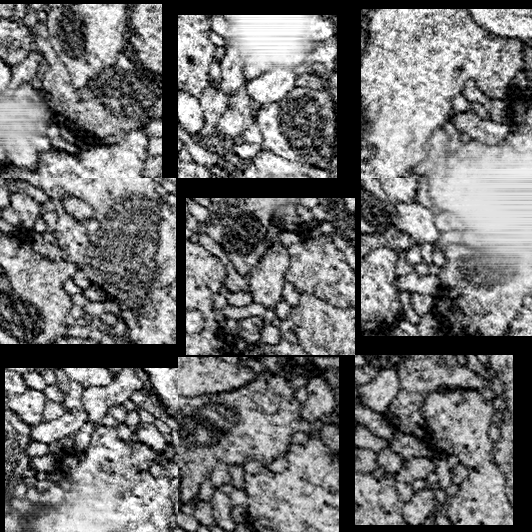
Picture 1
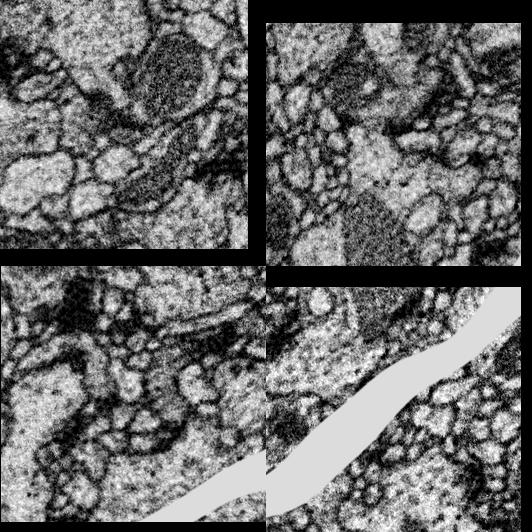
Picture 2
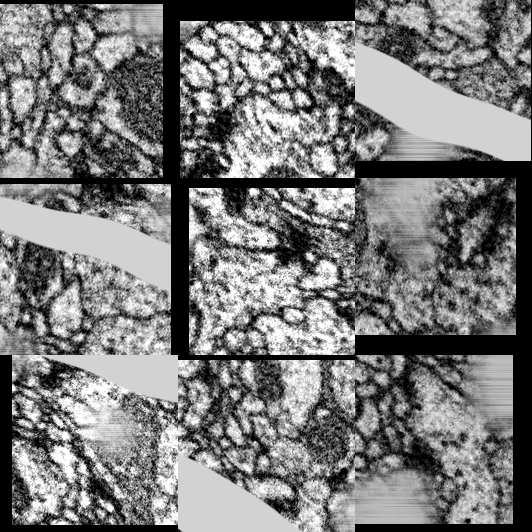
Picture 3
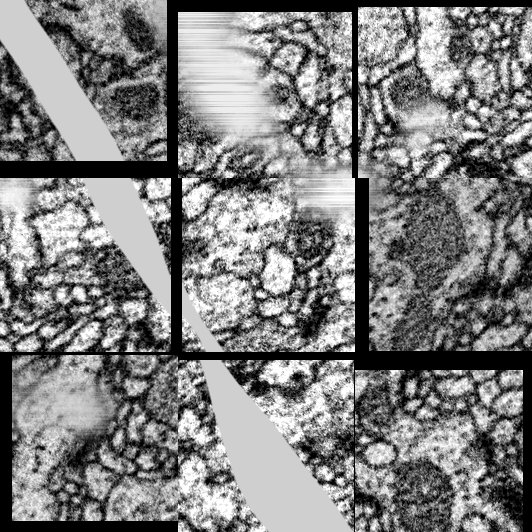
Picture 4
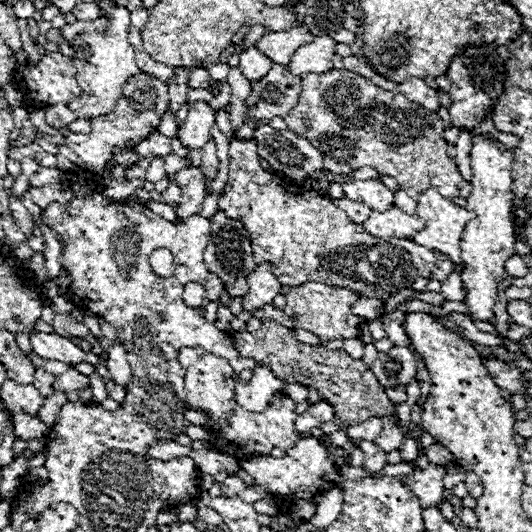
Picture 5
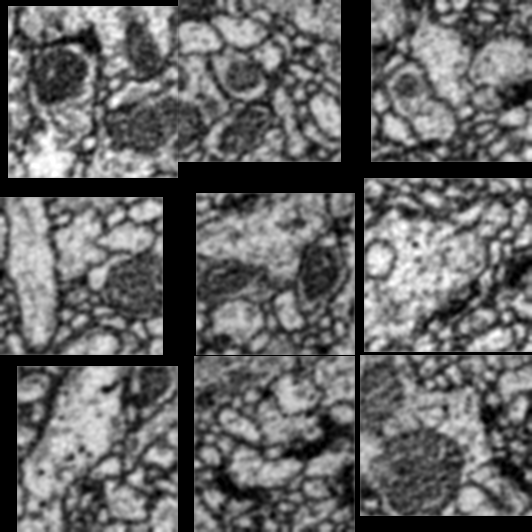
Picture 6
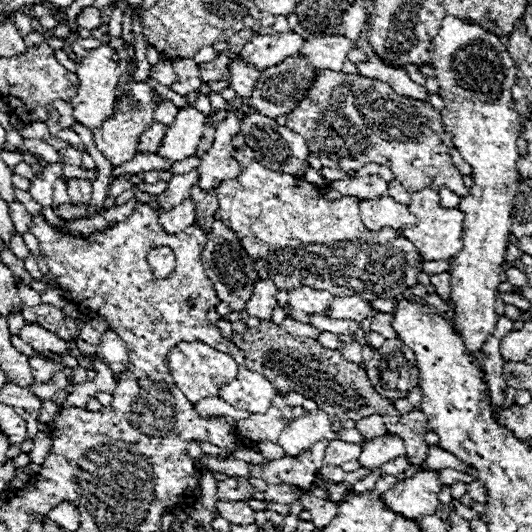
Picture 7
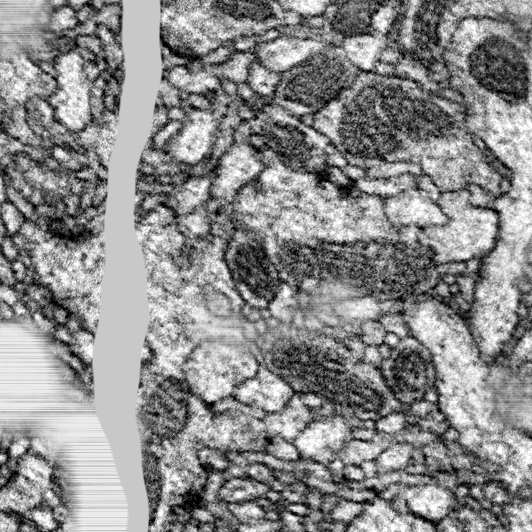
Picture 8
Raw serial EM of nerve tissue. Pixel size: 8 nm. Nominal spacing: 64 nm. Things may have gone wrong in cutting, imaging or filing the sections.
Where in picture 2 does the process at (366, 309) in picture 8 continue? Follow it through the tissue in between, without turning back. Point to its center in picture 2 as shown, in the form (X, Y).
(125, 280)

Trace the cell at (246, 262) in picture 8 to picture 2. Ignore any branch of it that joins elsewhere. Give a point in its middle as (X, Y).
(274, 231)

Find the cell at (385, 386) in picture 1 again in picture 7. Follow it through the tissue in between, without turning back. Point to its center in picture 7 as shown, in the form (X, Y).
(381, 452)

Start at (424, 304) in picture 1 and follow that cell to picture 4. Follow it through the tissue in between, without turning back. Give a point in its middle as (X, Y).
(114, 330)

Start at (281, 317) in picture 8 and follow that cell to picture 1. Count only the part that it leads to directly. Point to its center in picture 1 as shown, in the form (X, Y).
(266, 282)

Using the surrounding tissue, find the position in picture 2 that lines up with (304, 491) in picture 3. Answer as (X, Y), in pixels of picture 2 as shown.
(379, 138)

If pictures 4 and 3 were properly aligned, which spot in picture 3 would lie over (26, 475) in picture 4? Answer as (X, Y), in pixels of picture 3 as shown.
(478, 487)

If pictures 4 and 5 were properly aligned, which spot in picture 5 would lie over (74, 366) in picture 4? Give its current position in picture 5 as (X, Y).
(456, 369)

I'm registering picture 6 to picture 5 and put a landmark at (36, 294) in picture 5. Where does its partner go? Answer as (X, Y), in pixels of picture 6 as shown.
(504, 291)

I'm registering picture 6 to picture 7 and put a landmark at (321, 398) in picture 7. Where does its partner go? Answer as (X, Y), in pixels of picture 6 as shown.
(226, 398)

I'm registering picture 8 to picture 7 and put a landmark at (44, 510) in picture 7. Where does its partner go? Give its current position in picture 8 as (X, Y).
(22, 510)

